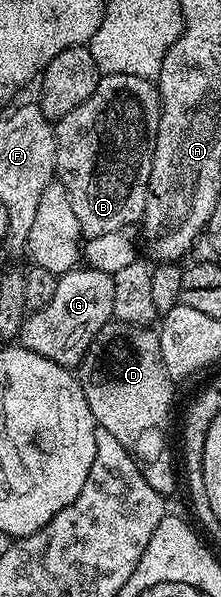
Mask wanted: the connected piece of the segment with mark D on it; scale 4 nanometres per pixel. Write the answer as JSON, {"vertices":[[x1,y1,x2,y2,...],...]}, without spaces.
{"vertices":[[105,324,103,330,95,334,92,346,79,365,79,379,94,420,100,427,115,434,115,438,119,438,119,446,133,455,133,459,141,465,141,473,143,478,147,478,147,486,151,486,151,490,166,498,172,497,172,492,177,488,177,476,179,480,178,469,177,472,173,469,173,452,169,449,169,415,173,412,175,381,163,366,157,332,152,327,139,324]]}

